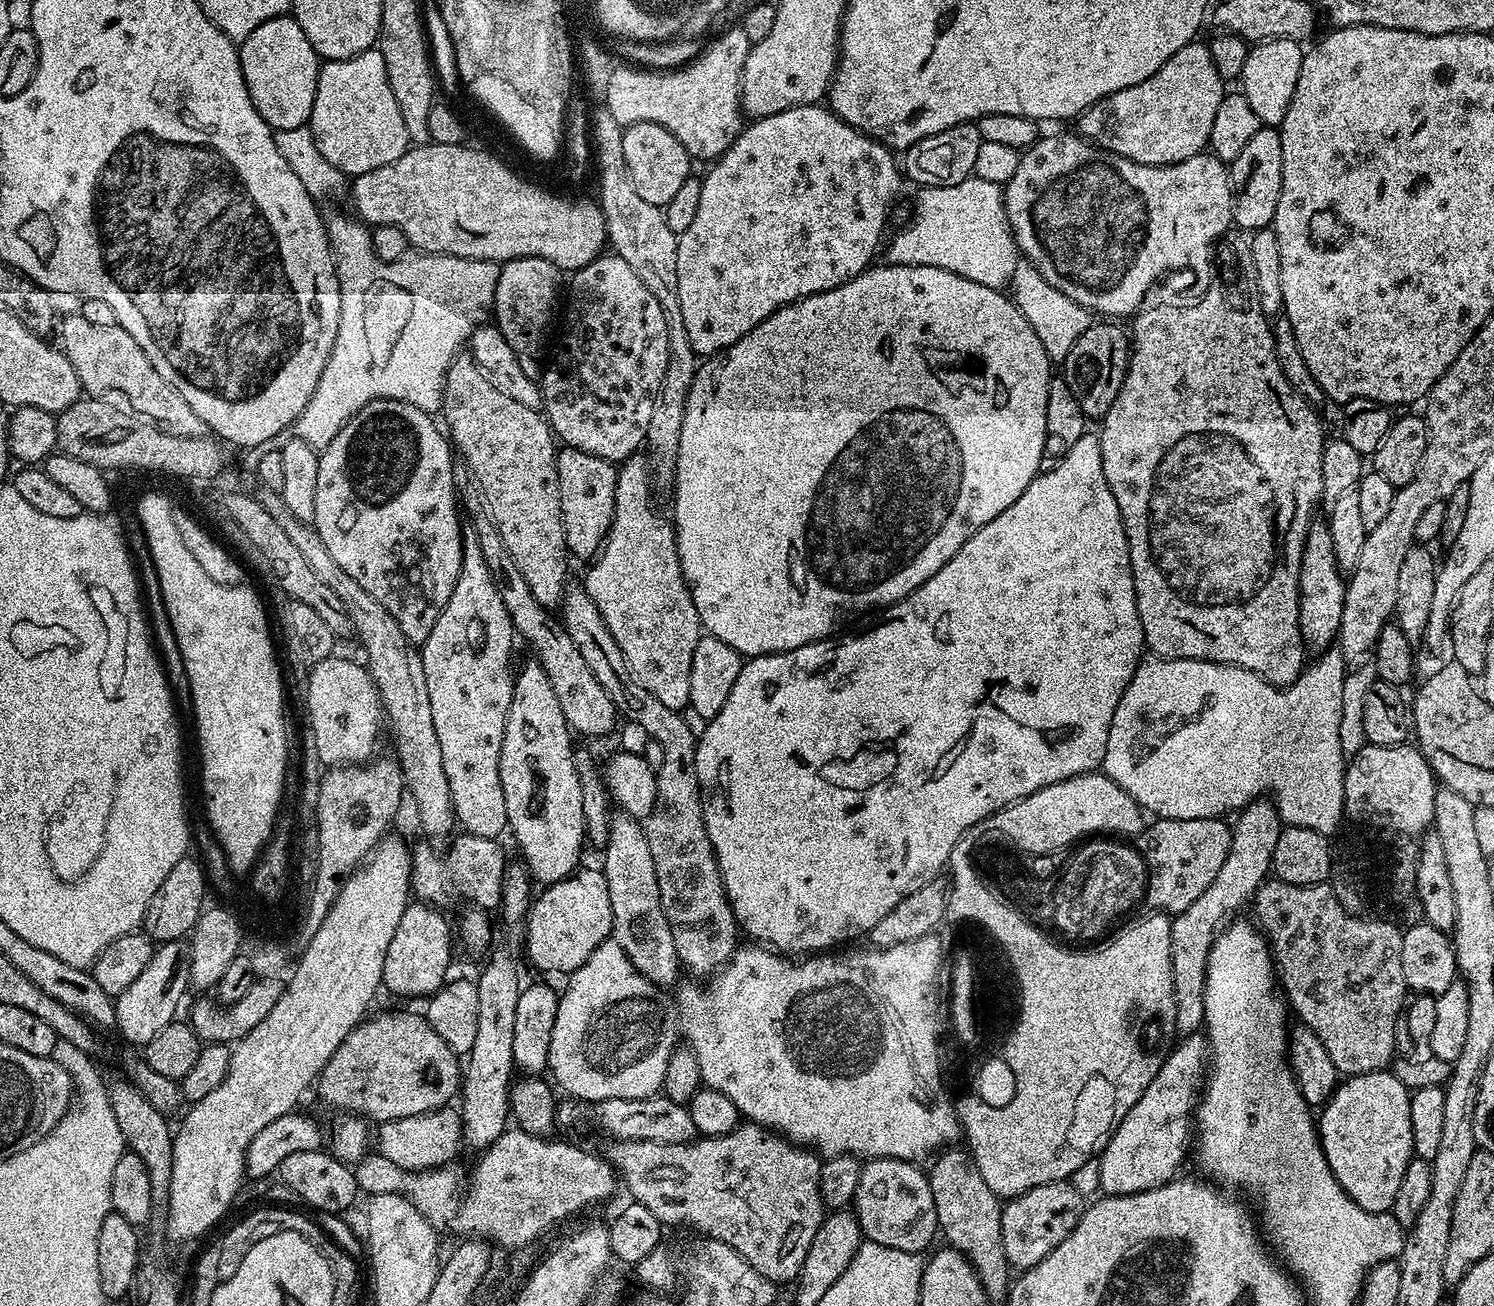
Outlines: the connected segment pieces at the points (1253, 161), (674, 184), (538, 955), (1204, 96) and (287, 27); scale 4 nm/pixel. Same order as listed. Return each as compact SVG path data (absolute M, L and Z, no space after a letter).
M1261 126L1246 142L1242 154L1230 161L1232 177L1232 219L1240 230L1269 227L1282 194L1282 138L1279 127Z
M656 123L629 125L624 131L623 150L638 194L651 205L663 207L668 204L682 186L682 182L691 175L692 159L685 147L678 142L674 134Z
M581 867L572 875L556 883L549 883L544 893L533 899L526 917L526 960L544 972L564 972L571 974L584 965L586 958L598 950L598 946L612 935L612 911L610 910L610 890L606 878L599 867Z
M1200 43L1182 46L1182 50L1178 50L1178 54L1174 54L1154 74L1150 74L1146 82L1138 82L1138 86L1126 86L1126 90L1118 90L1102 98L1097 104L1091 104L1078 117L1079 135L1106 152L1130 158L1139 164L1177 164L1186 162L1186 158L1201 155L1208 148L1210 130L1218 115L1218 105L1226 94L1226 81L1220 77L1214 66L1208 44Z
M288 14L267 20L243 37L238 51L246 90L265 122L276 132L305 127L312 116L322 60L302 34L302 26Z

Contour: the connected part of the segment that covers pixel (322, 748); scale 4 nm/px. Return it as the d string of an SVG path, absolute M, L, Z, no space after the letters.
M333 654L325 658L322 662L318 662L313 668L307 669L308 689L304 692L304 700L308 703L308 724L312 727L312 744L316 747L316 756L324 763L324 766L347 766L350 764L359 764L367 761L373 755L372 747L376 744L376 739L380 736L380 720L385 719L384 705L380 702L380 695L376 689L376 683L372 681L372 675L368 672L367 667L363 663L355 664L352 660L347 660L344 656Z

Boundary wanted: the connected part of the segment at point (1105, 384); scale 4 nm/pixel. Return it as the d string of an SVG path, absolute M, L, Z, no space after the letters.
M1116 322L1089 323L1086 334L1070 346L1070 354L1062 362L1062 379L1070 386L1070 394L1074 394L1074 402L1082 406L1082 414L1086 418L1102 418L1110 410L1114 398L1118 398L1118 390L1124 381L1128 369L1128 353L1130 336L1119 328Z

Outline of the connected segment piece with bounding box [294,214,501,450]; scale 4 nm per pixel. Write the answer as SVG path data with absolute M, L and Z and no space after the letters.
M352 214L329 215L326 223L342 298L338 338L334 338L334 350L330 350L326 370L322 370L322 378L318 378L318 386L310 402L306 402L306 410L298 414L294 425L295 439L317 450L330 446L346 421L362 410L362 406L375 400L401 400L418 406L423 412L439 413L444 403L444 379L450 362L463 349L460 348L463 344L465 347L473 330L489 323L493 315L492 303L501 269L495 260L467 260L419 250L383 264L372 249L369 225Z

